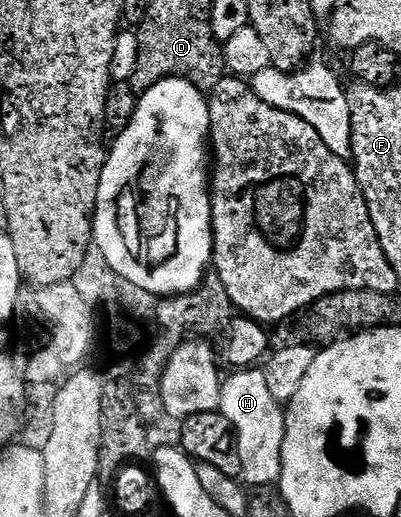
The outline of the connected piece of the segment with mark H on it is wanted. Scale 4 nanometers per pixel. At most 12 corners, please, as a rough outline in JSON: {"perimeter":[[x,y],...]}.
{"perimeter":[[265,371],[223,383],[238,438],[241,479],[282,479],[286,417]]}

